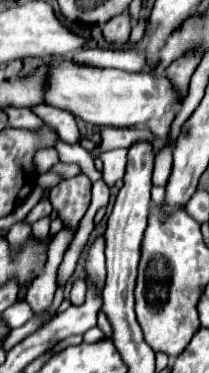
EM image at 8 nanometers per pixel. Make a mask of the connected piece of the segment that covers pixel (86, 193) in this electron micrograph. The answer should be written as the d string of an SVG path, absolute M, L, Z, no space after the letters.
M85 174L77 178L67 178L49 192L49 200L53 204L53 210L57 210L57 216L63 222L63 228L73 230L79 226L83 214L89 208L91 180Z

